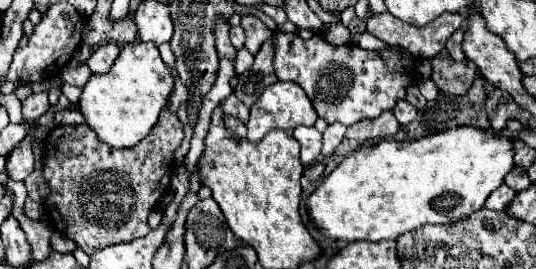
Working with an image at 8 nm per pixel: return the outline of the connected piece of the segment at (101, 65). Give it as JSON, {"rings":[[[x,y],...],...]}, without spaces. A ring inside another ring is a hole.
{"rings":[[[105,43],[105,45],[99,45],[91,59],[87,61],[87,67],[93,71],[93,73],[105,73],[107,69],[111,69],[111,65],[115,63],[119,55],[119,47],[115,43]]]}

